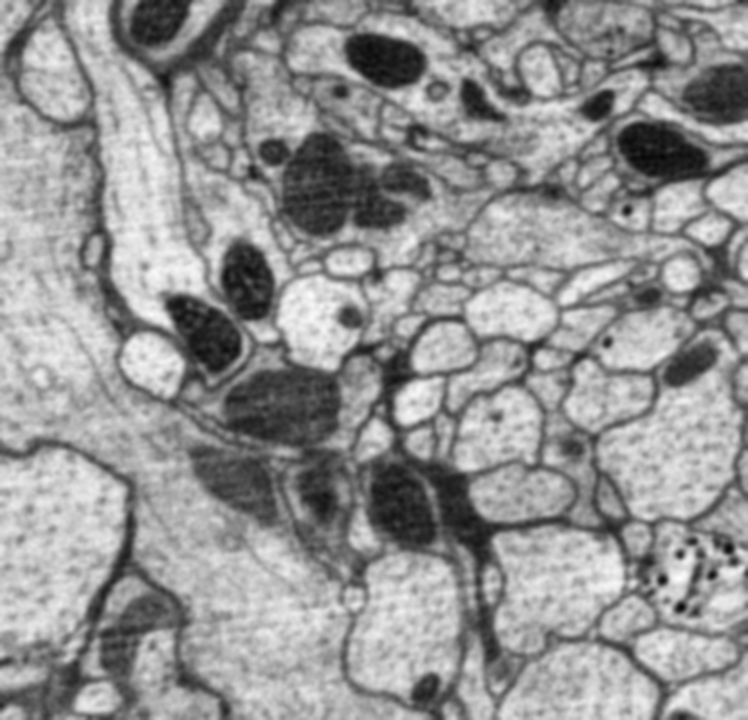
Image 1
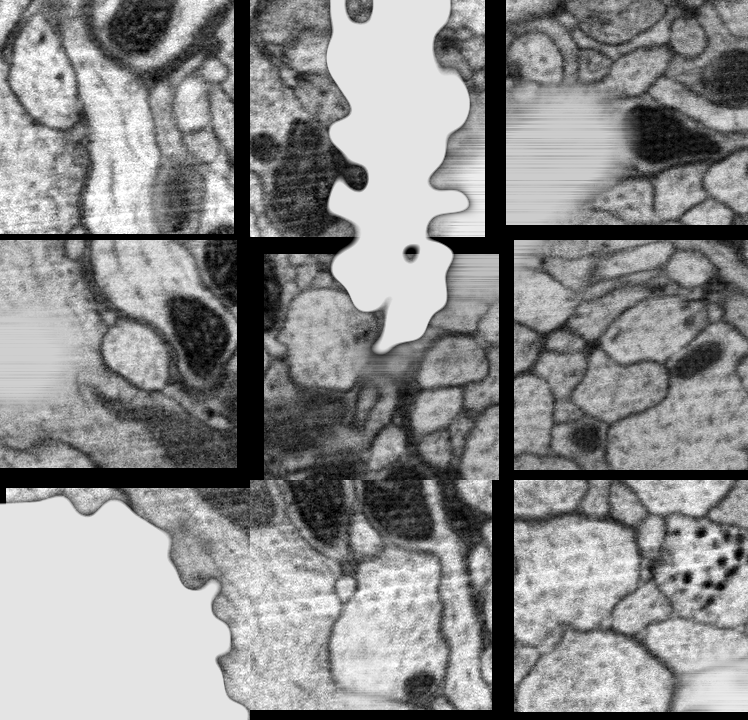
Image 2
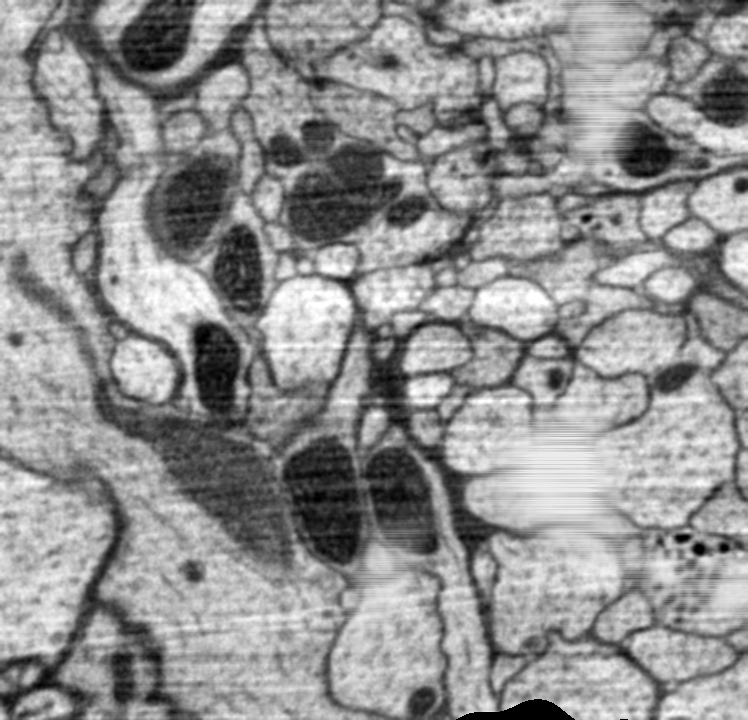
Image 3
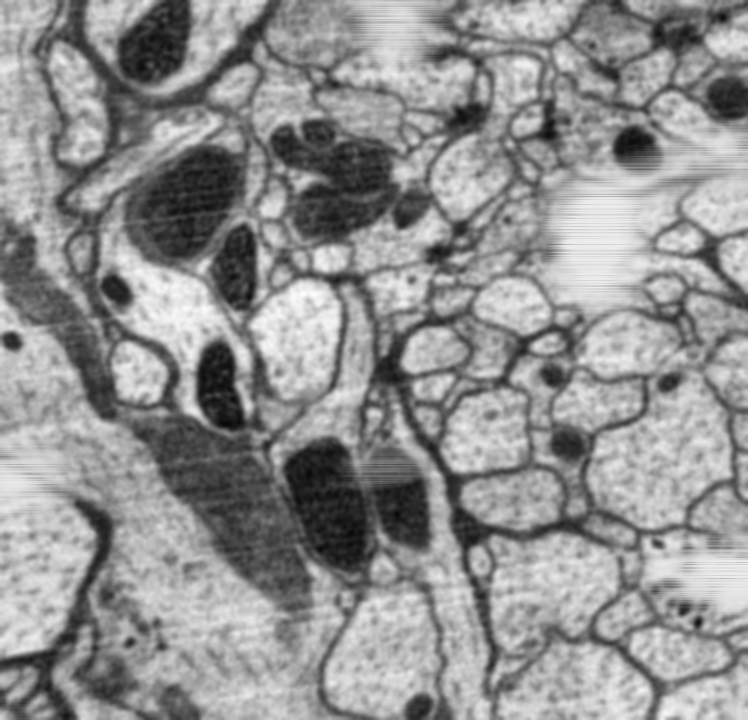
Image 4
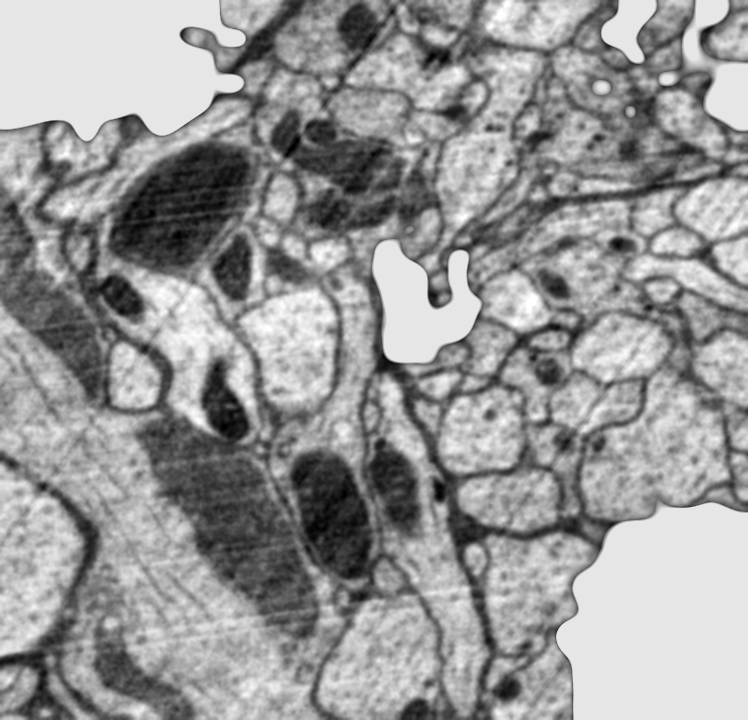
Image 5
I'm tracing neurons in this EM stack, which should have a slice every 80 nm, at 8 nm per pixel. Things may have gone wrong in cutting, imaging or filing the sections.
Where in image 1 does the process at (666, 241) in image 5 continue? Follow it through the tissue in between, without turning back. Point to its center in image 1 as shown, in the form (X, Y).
(711, 230)

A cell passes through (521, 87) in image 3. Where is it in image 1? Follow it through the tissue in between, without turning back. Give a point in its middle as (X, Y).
(540, 74)

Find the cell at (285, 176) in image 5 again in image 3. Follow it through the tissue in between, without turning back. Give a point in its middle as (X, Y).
(269, 197)

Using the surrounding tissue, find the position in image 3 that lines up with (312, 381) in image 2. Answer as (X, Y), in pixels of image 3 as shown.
(298, 367)

